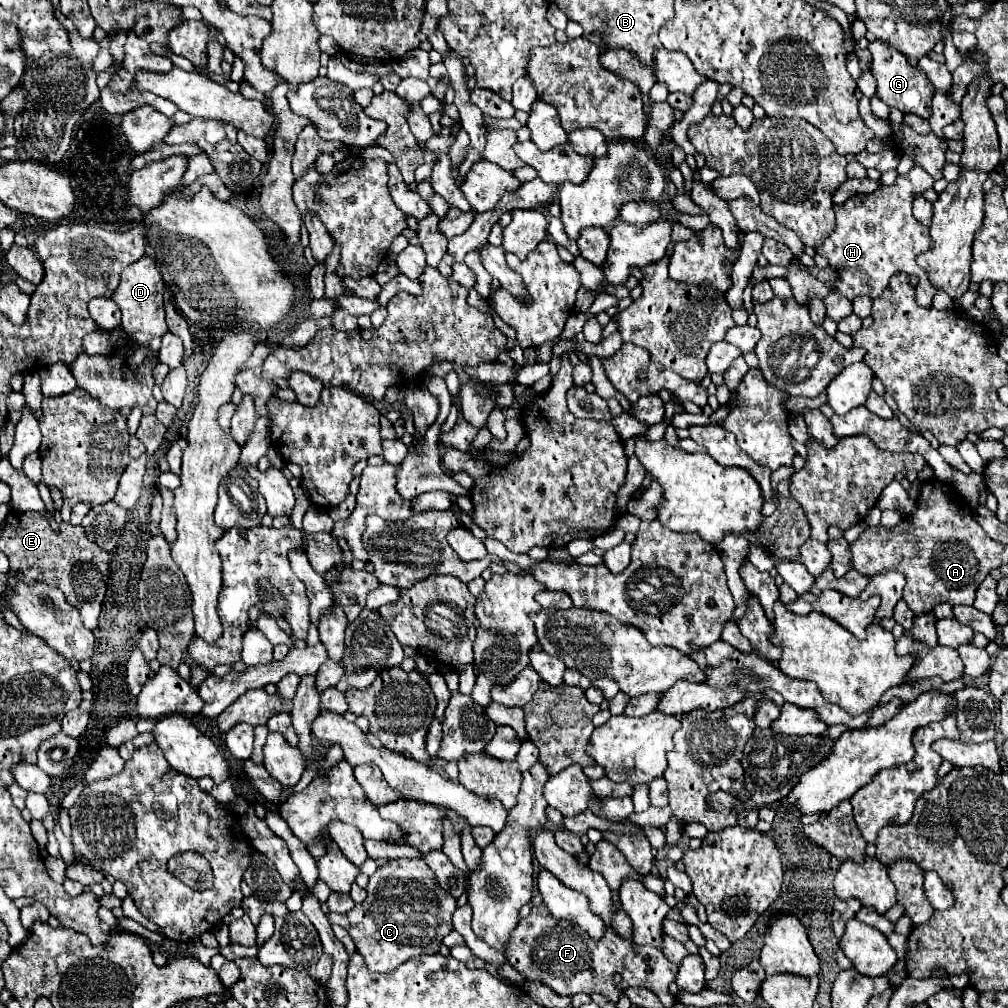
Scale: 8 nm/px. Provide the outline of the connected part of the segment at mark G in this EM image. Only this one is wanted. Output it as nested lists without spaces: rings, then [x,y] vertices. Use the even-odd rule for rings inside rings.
[[[874,40],[868,46],[870,54],[872,54],[872,64],[870,64],[870,72],[878,82],[878,92],[876,96],[888,104],[890,108],[898,108],[904,114],[916,114],[920,118],[930,118],[932,116],[932,96],[934,96],[934,86],[930,84],[928,76],[920,70],[920,68],[912,68],[904,56],[900,56],[900,52],[896,52],[894,48],[886,46],[880,40]]]

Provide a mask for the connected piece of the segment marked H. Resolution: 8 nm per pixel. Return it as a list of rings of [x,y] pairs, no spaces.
[[[914,166],[908,174],[900,174],[892,186],[880,186],[872,194],[854,194],[844,204],[834,206],[836,210],[836,228],[828,236],[828,240],[818,248],[818,254],[828,258],[830,266],[836,270],[838,280],[834,284],[820,282],[810,272],[804,272],[796,266],[788,266],[786,280],[792,286],[794,298],[800,304],[808,304],[812,294],[820,298],[828,292],[840,292],[848,300],[856,296],[872,296],[878,298],[888,286],[890,278],[898,272],[910,272],[920,278],[920,286],[916,288],[916,300],[920,306],[932,306],[932,298],[936,294],[936,286],[928,280],[924,268],[916,264],[916,256],[930,248],[928,226],[920,224],[912,216],[912,200],[916,194],[934,186],[934,178],[920,166]]]

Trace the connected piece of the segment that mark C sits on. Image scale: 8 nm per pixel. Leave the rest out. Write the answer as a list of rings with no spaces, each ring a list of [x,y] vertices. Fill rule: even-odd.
[[[422,858],[390,860],[386,866],[378,868],[374,876],[370,876],[366,892],[366,900],[348,912],[348,920],[352,924],[348,934],[364,956],[370,972],[392,972],[412,956],[438,952],[442,938],[452,930],[452,912],[456,910],[456,900],[436,884],[432,870],[428,864],[424,864]]]

